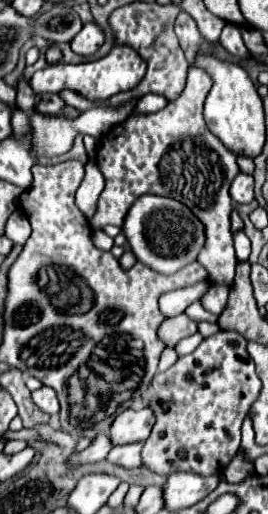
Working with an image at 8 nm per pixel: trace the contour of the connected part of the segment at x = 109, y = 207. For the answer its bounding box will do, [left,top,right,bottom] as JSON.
[90,66,240,286]

